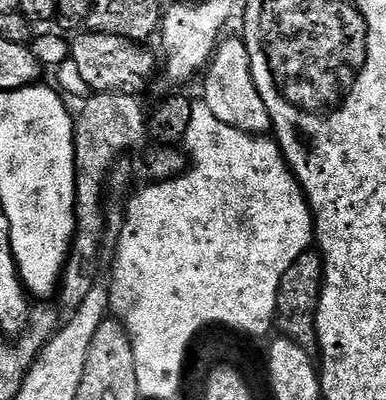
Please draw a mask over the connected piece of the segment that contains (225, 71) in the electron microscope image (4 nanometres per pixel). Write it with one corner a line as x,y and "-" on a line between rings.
224,36
220,40
206,66
206,73
201,100
207,104
209,111
213,111
213,115
217,115
217,119
221,119
221,123
229,123
229,127
237,127
237,131
256,135
266,134
271,129
265,99
261,99
257,91
257,83
253,83
253,75
249,67
249,51
245,47
242,36

